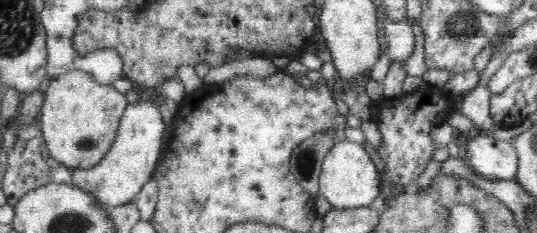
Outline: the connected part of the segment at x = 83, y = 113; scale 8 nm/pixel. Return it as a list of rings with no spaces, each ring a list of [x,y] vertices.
[[[72,70],[51,79],[44,96],[38,126],[49,154],[70,169],[90,169],[100,163],[116,139],[118,120],[128,103],[125,95],[115,90],[112,83],[100,85],[85,71]]]

